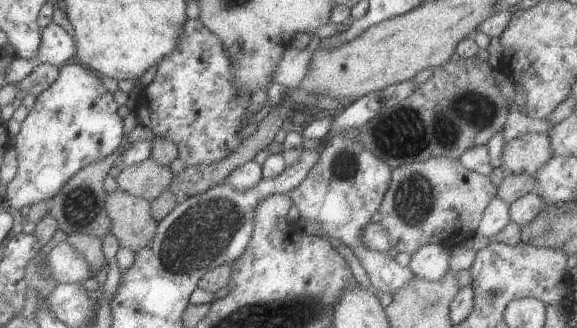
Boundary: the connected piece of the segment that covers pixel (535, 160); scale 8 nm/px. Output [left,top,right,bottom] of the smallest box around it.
[501,132,551,176]

